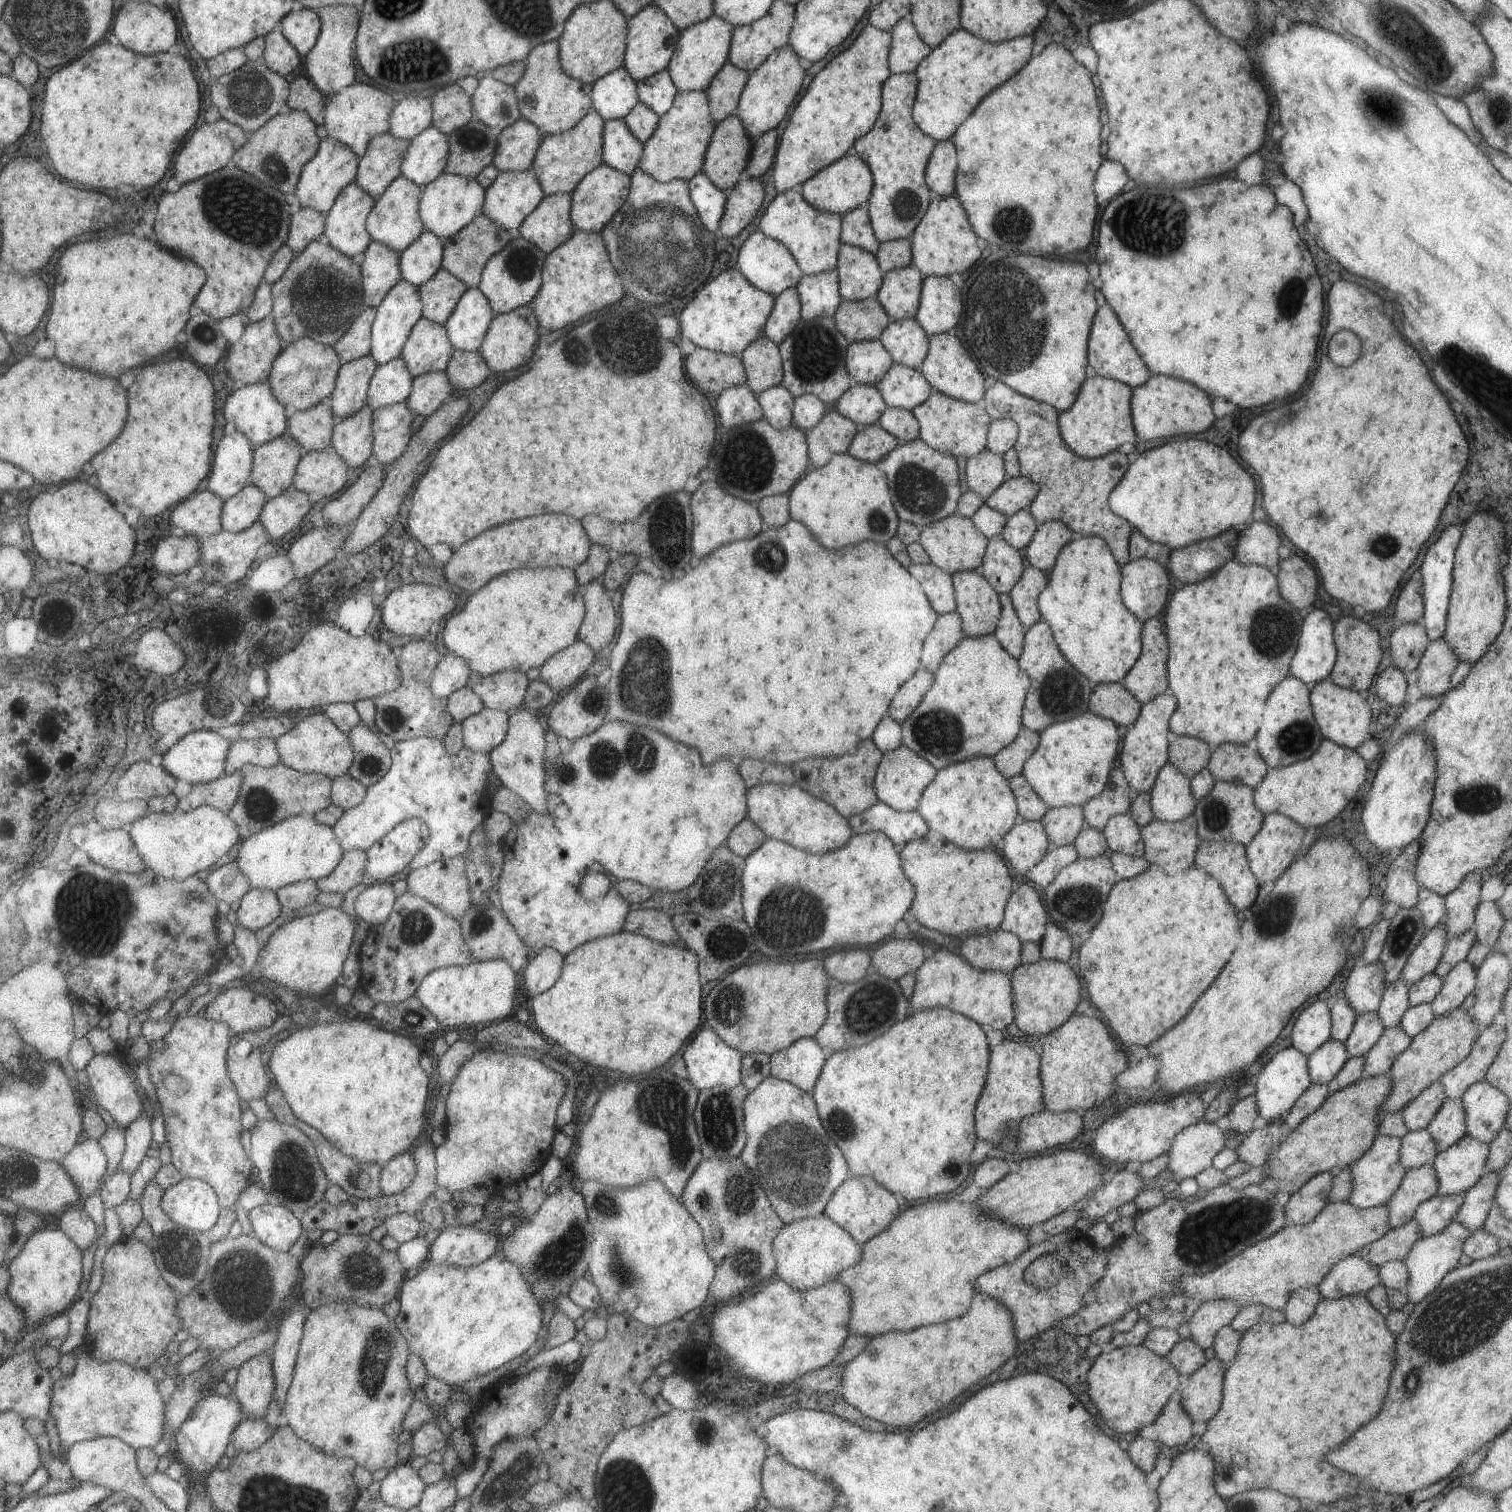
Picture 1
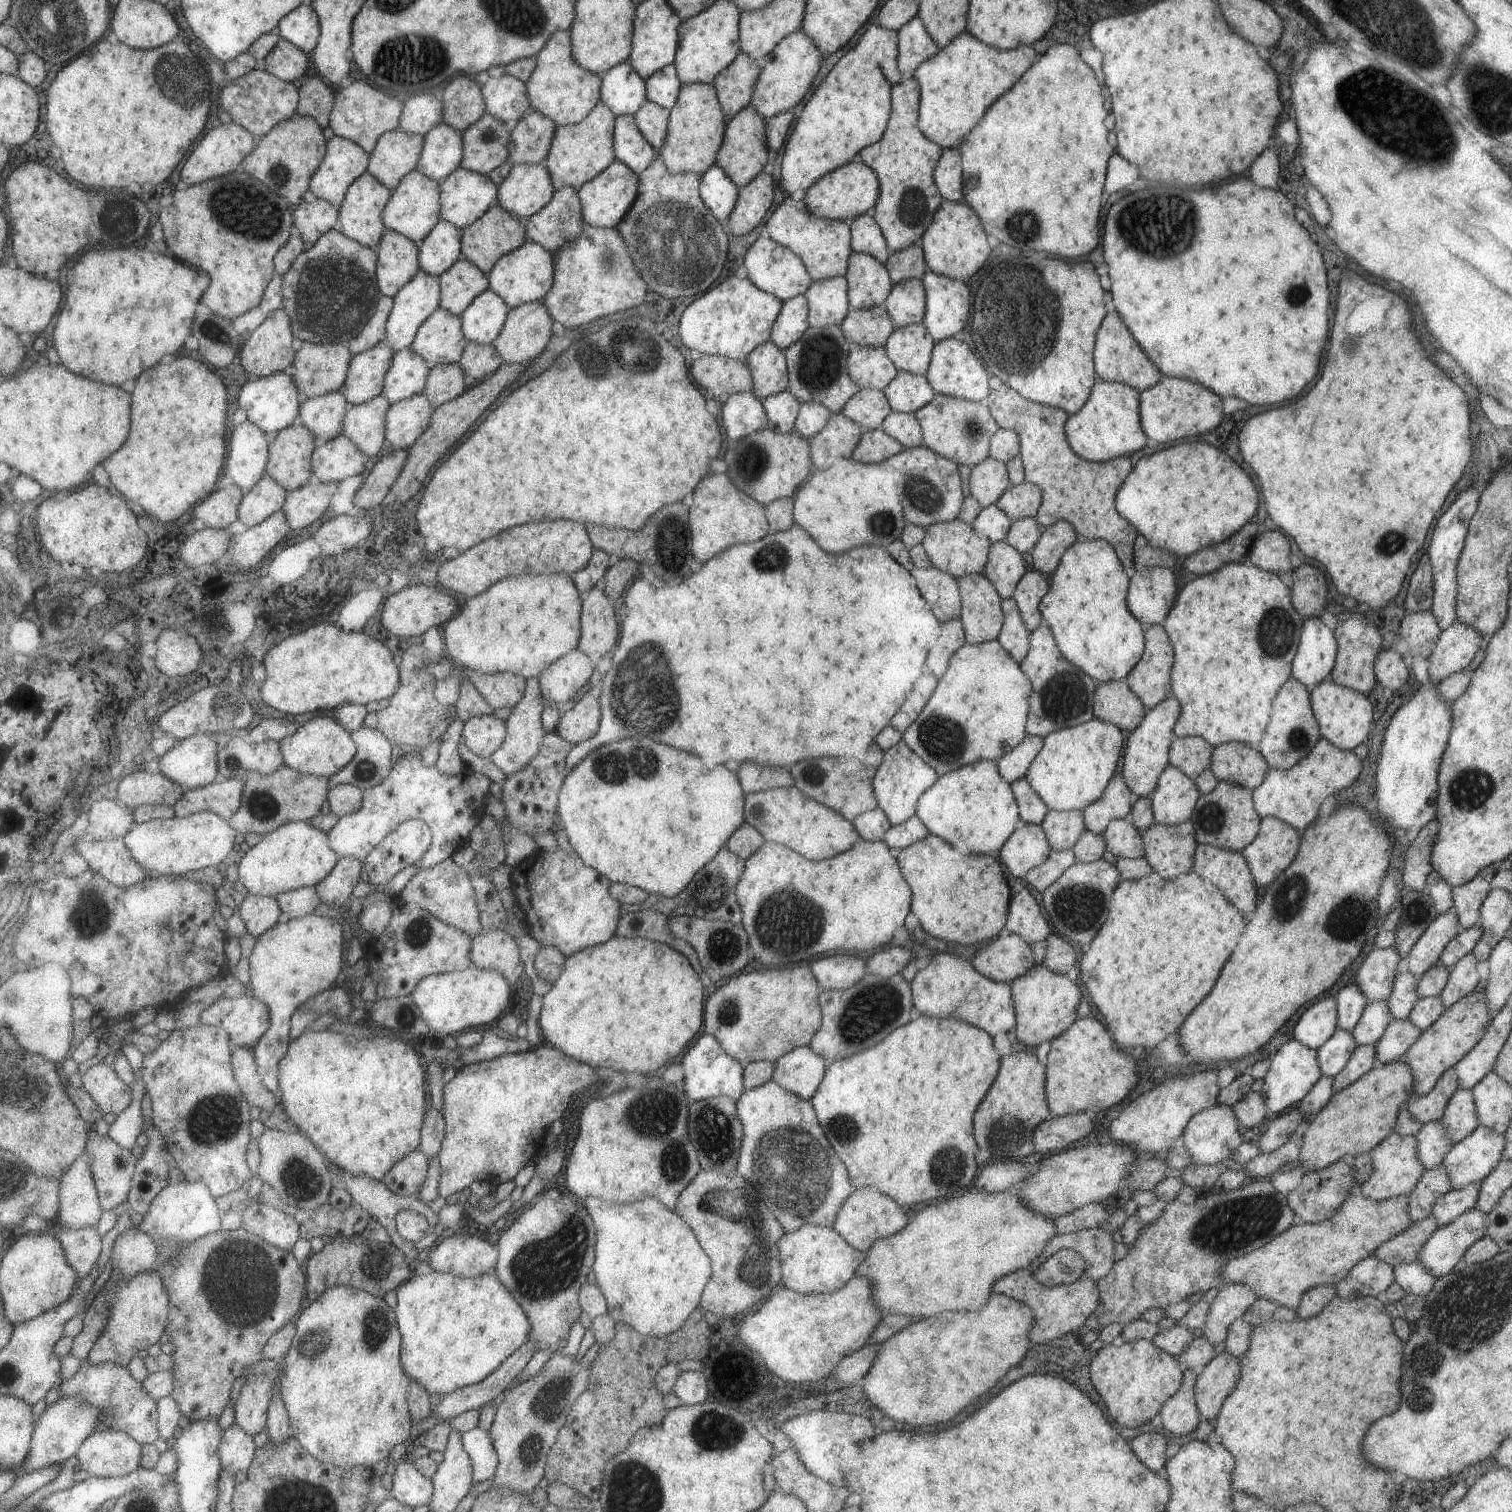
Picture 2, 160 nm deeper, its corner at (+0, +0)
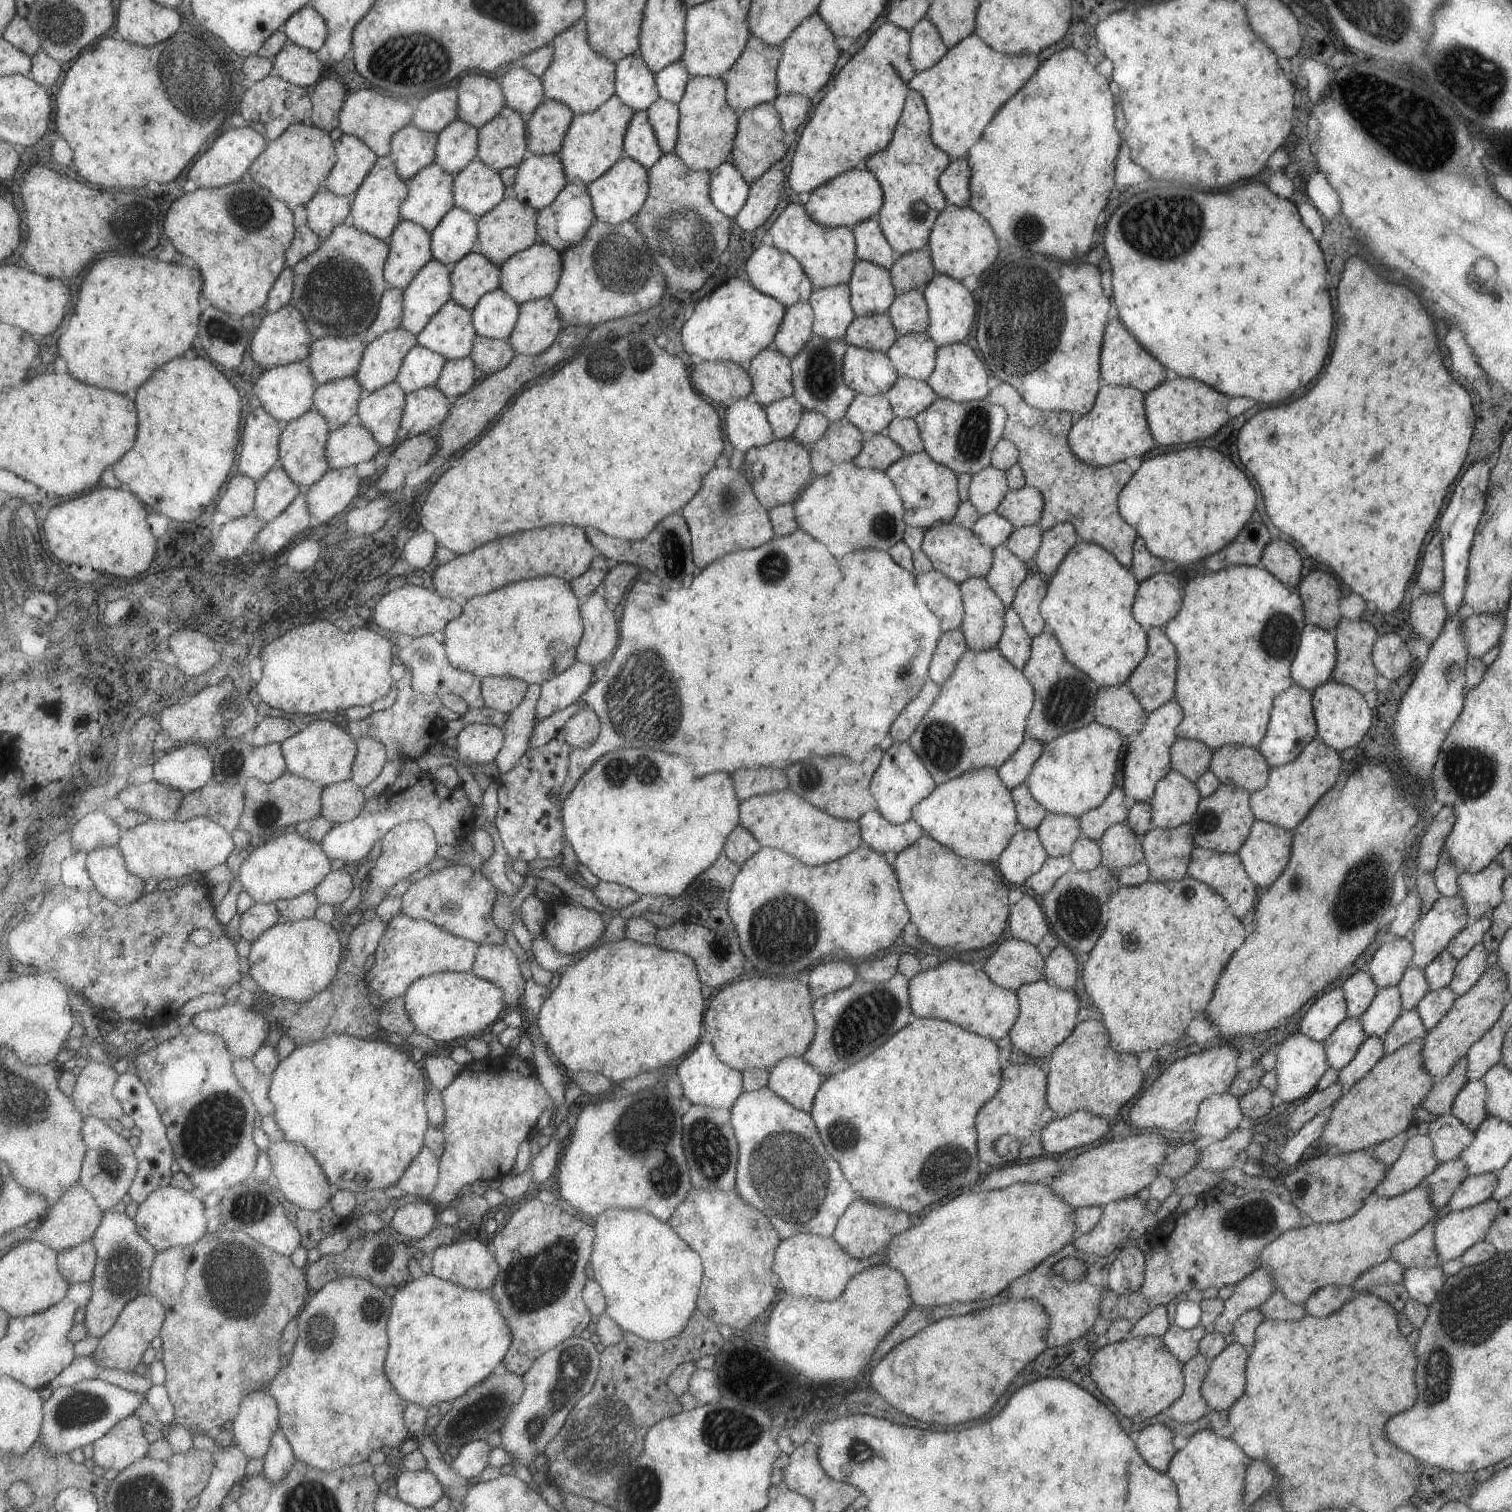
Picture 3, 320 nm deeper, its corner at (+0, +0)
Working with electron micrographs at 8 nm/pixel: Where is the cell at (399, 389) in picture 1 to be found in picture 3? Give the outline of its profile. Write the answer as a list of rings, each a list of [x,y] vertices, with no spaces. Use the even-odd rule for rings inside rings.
[[[417,345],[405,357],[397,381],[407,394],[437,385],[447,361],[440,352]]]

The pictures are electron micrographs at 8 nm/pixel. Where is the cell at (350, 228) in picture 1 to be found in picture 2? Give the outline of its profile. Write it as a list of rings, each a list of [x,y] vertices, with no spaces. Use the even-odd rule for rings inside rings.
[[[371,171],[359,177],[350,187],[346,199],[340,210],[339,228],[352,239],[362,245],[370,246],[373,250],[381,250],[382,240],[387,226],[384,221],[384,212],[389,204],[394,190],[384,185]]]

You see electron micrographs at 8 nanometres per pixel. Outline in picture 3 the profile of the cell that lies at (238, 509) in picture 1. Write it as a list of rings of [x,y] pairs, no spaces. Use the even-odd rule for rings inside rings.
[[[283,466],[273,467],[258,482],[255,514],[266,523],[275,520],[293,504],[303,489]]]

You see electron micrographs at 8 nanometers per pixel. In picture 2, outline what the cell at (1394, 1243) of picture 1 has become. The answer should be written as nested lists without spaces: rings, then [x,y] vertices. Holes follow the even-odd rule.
[[[1429,1214],[1423,1220],[1412,1222],[1402,1233],[1380,1244],[1372,1255],[1390,1267],[1403,1263],[1416,1263],[1421,1246],[1438,1227],[1435,1217]]]

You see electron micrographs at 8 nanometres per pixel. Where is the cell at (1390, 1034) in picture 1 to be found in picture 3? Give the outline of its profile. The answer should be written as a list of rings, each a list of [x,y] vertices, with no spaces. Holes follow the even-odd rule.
[[[1415,1007],[1401,1010],[1389,1030],[1381,1036],[1384,1052],[1389,1054],[1408,1042],[1420,1041],[1426,1034]]]

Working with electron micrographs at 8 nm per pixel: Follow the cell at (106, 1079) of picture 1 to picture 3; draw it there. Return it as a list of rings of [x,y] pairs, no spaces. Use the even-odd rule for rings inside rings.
[[[88,1061],[78,1076],[71,1096],[85,1119],[96,1116],[111,1122],[123,1116],[124,1106],[114,1093],[119,1077],[115,1068],[97,1061]]]

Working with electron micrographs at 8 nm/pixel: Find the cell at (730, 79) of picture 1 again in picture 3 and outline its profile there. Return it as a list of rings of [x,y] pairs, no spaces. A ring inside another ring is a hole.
[[[749,35],[739,58],[721,74],[720,79],[725,83],[727,104],[737,117],[752,106],[771,103],[778,95],[775,73],[781,55],[780,45],[769,46],[762,43],[757,36]]]

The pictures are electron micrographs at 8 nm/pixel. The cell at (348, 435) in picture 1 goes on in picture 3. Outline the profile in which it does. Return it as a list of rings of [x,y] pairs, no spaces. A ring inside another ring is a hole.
[[[399,381],[390,382],[360,400],[356,421],[370,430],[381,447],[391,446],[402,427],[407,397]]]

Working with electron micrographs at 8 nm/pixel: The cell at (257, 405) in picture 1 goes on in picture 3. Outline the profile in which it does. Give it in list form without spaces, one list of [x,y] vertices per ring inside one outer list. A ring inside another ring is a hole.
[[[302,362],[279,365],[269,368],[261,375],[255,384],[255,396],[264,409],[267,409],[275,418],[285,426],[292,420],[301,418],[305,413],[314,409],[314,396],[319,386],[309,364]]]

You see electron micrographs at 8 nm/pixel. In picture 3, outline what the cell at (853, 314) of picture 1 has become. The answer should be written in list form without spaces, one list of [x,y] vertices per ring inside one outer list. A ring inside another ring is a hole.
[[[887,314],[855,317],[847,327],[844,341],[865,350],[884,353],[898,337]]]

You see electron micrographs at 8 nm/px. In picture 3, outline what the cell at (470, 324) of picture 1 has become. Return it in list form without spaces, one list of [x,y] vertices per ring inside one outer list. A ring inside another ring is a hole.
[[[501,288],[485,293],[471,311],[476,334],[488,339],[507,339],[519,320],[519,305]]]

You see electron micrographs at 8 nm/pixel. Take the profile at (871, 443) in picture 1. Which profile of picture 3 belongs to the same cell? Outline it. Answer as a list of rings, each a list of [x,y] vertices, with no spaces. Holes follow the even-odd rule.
[[[881,433],[864,436],[859,454],[851,461],[855,466],[877,469],[885,472],[886,468],[896,460],[905,456],[900,446]]]

